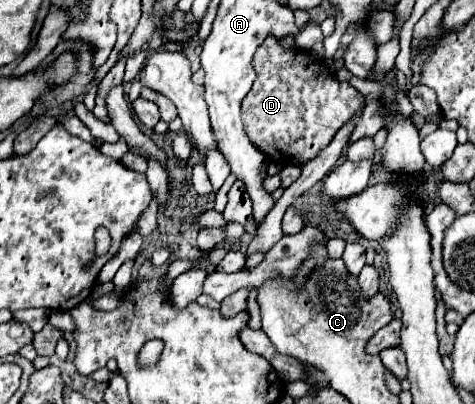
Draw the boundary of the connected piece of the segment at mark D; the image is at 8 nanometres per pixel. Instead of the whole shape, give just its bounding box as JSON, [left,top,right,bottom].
[241,37,365,167]

